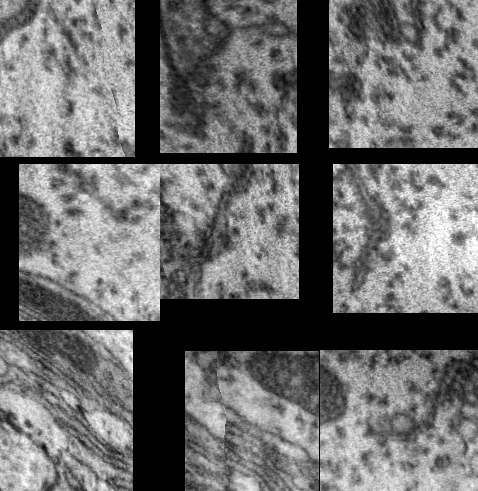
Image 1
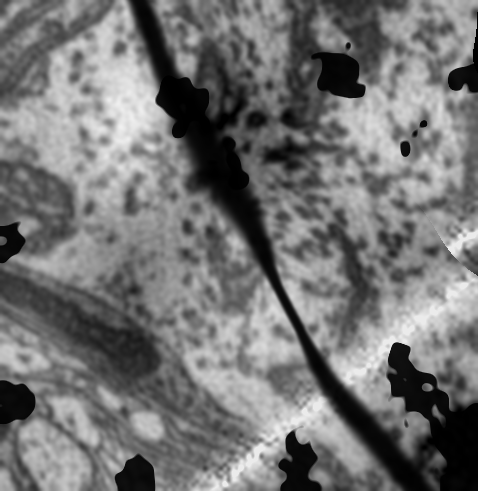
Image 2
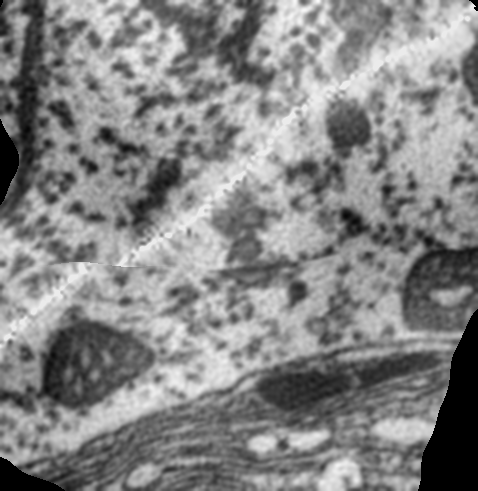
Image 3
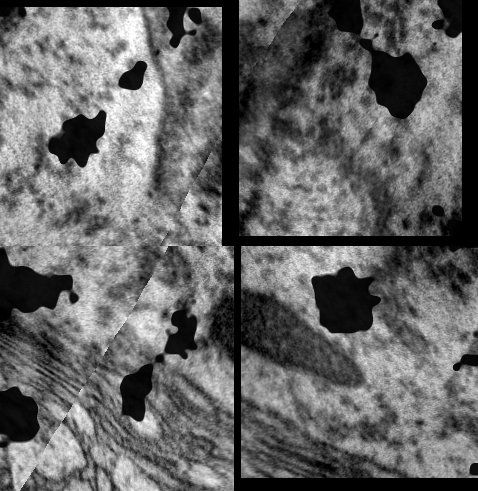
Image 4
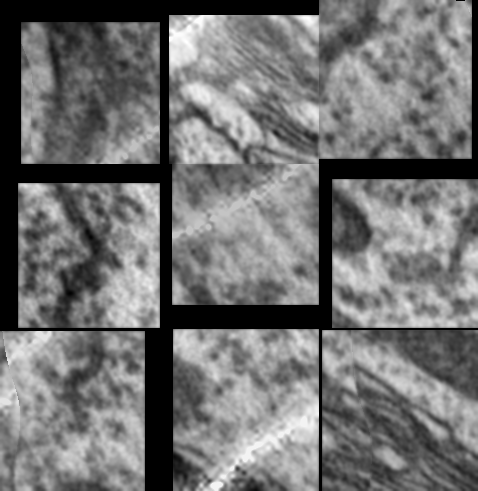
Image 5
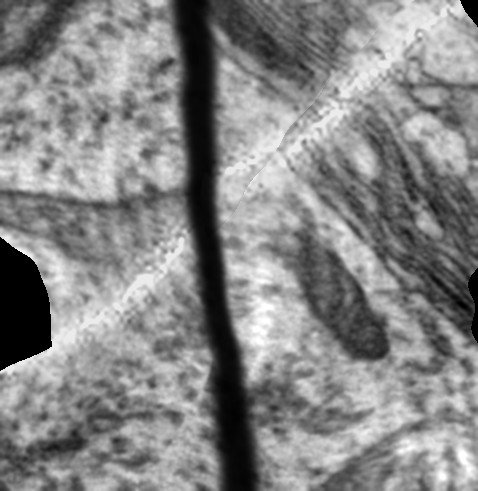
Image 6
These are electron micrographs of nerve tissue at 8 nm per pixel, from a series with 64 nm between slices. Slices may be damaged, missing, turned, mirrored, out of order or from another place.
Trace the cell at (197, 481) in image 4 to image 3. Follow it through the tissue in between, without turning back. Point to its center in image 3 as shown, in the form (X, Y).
(141, 476)

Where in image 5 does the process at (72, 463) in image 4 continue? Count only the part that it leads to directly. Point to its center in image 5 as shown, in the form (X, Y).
(212, 163)

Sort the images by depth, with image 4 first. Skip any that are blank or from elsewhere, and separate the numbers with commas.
4, 6, 5, 1, 2, 3

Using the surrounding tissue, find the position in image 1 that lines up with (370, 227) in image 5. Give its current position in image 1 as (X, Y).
(345, 395)

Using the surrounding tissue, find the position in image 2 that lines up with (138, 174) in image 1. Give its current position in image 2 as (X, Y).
(164, 159)

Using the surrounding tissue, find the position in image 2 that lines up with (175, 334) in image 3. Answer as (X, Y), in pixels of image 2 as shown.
(265, 350)

